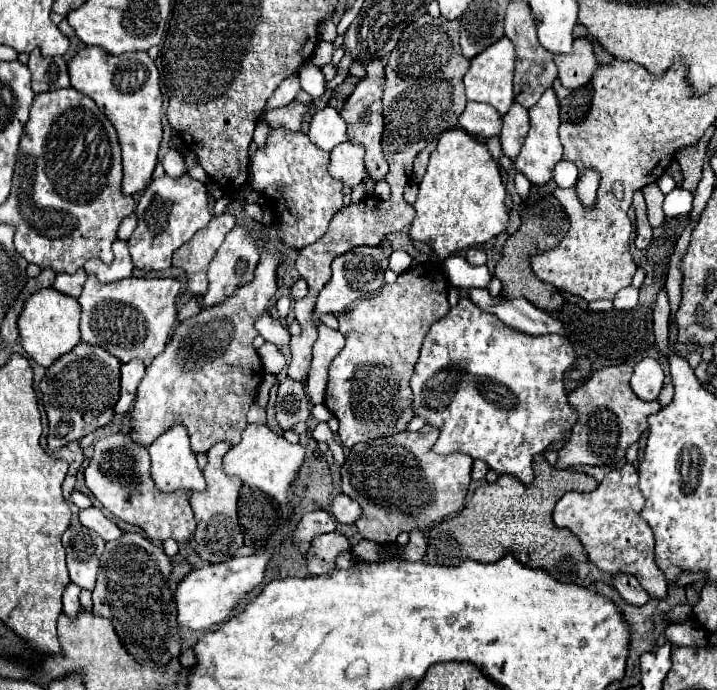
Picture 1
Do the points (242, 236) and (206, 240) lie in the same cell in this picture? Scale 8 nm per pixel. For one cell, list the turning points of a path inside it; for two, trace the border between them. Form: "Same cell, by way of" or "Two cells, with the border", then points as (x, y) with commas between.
Two cells, with the border (201, 305), (203, 297), (205, 297), (207, 292), (207, 271), (211, 259), (213, 259), (217, 249), (225, 241), (225, 237), (237, 227)

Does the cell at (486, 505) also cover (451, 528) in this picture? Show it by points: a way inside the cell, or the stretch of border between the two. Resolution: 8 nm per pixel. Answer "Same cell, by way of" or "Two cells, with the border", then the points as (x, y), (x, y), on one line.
Same cell, by way of (470, 517)

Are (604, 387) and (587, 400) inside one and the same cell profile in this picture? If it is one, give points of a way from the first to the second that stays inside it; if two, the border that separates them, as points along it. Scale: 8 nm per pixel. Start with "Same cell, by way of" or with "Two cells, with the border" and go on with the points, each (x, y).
Same cell, by way of (594, 395)

